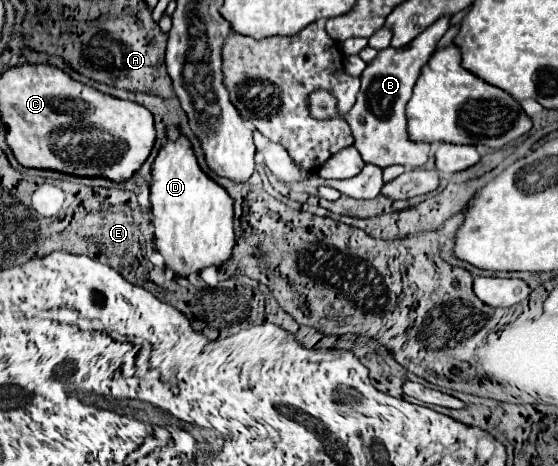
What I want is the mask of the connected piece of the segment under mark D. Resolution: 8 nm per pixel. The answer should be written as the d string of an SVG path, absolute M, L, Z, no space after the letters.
M188 136L168 140L158 152L152 164L150 204L156 250L178 276L200 272L212 264L220 266L230 258L234 246L234 200L220 184L202 172Z

